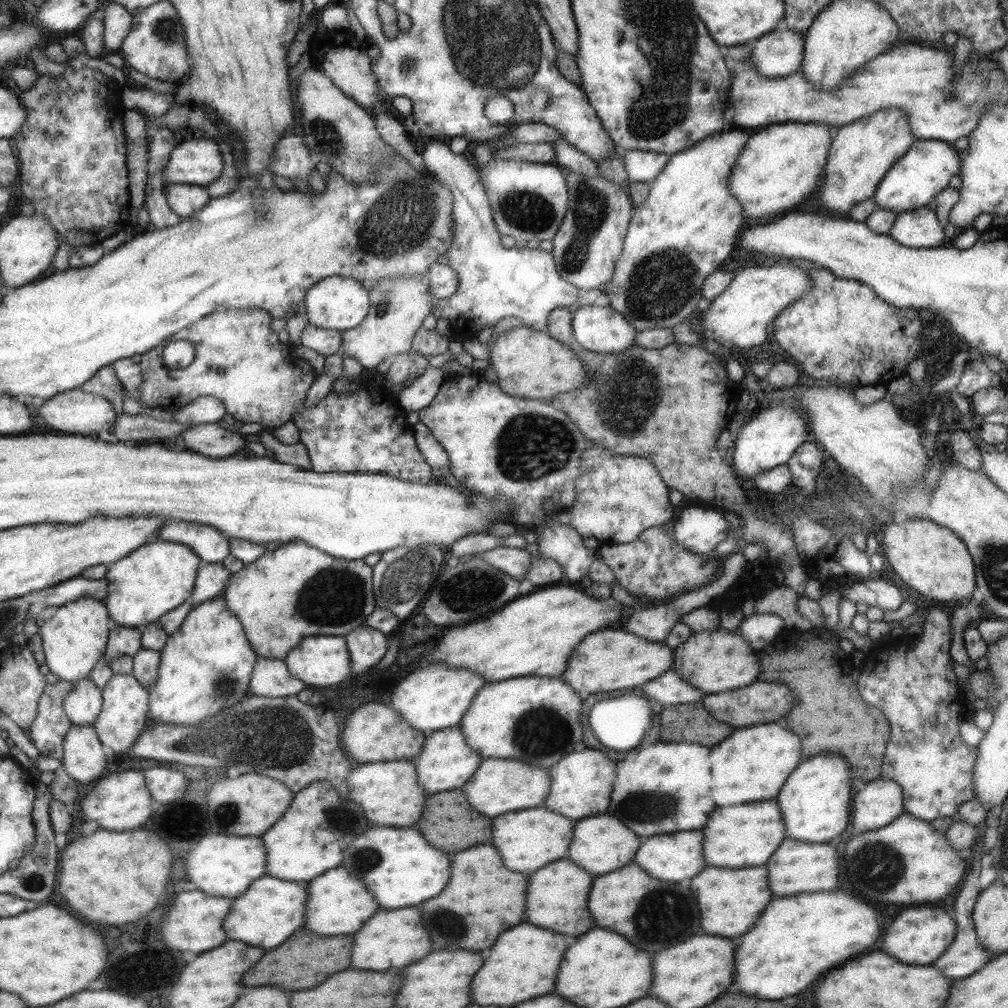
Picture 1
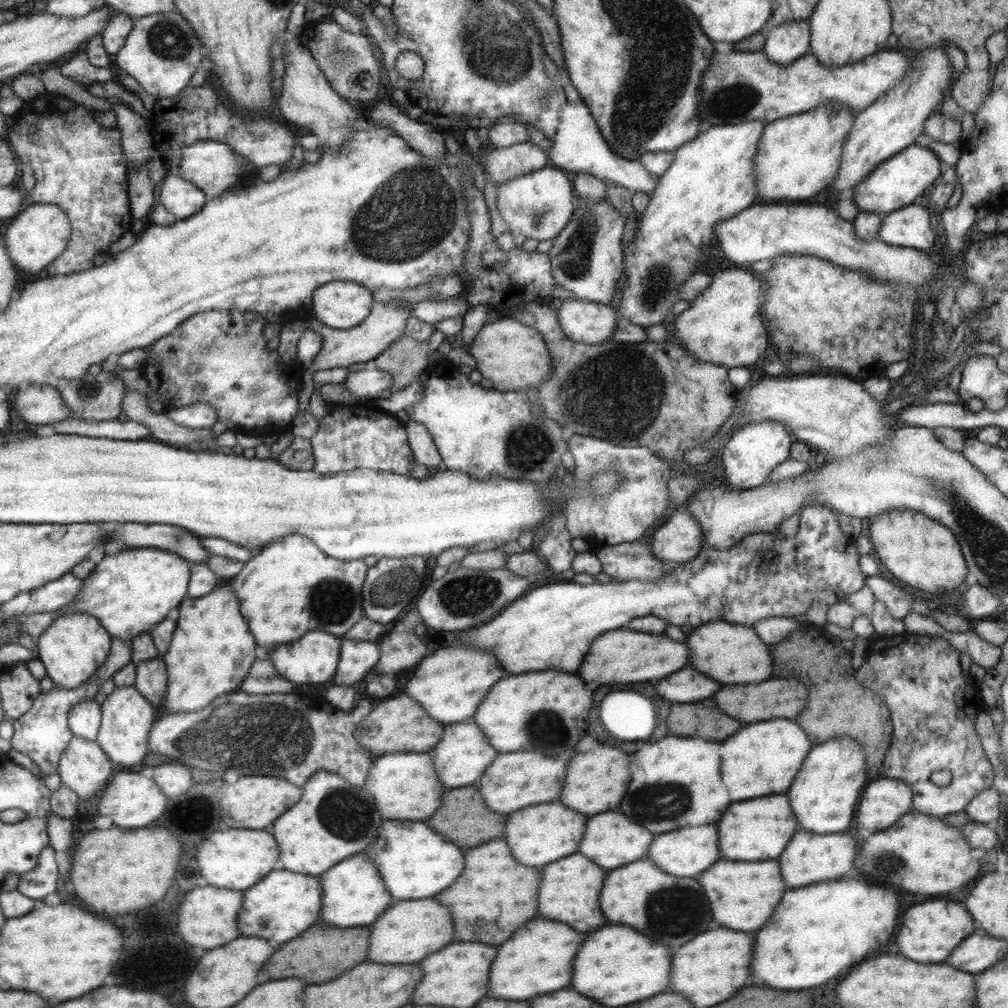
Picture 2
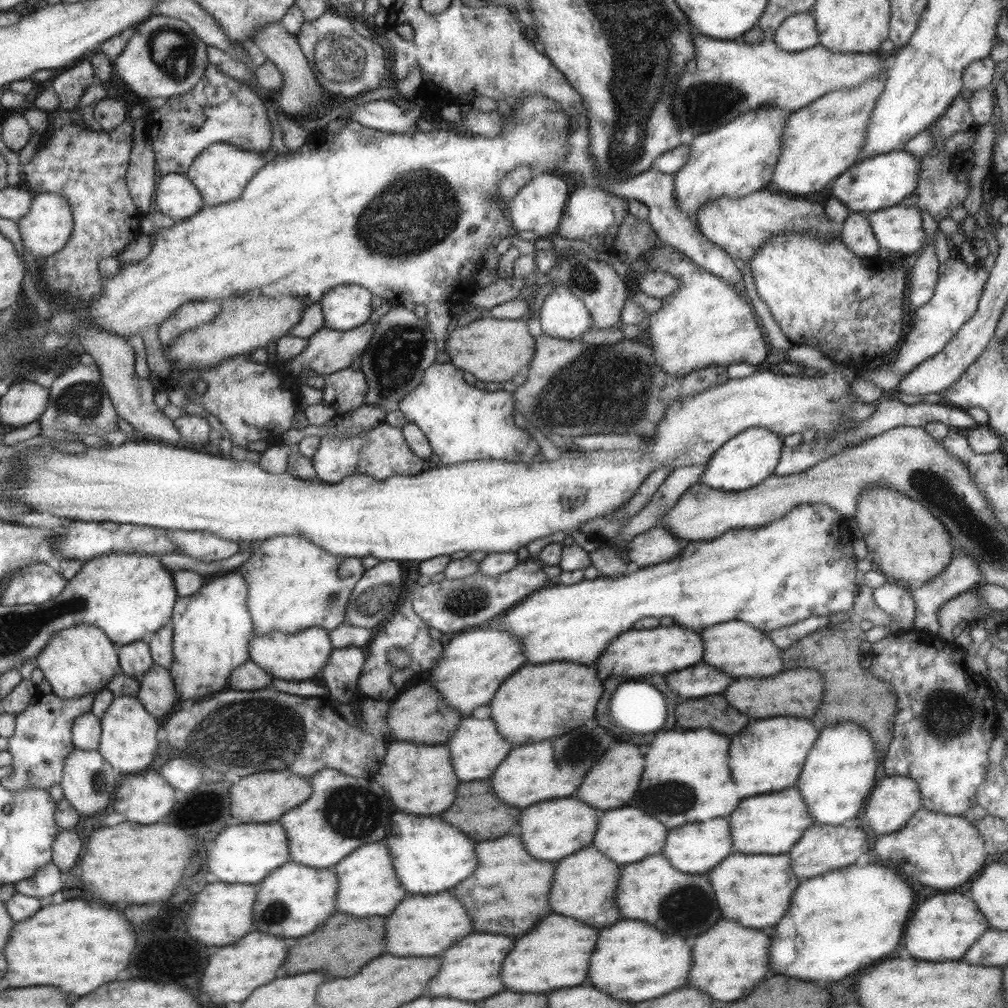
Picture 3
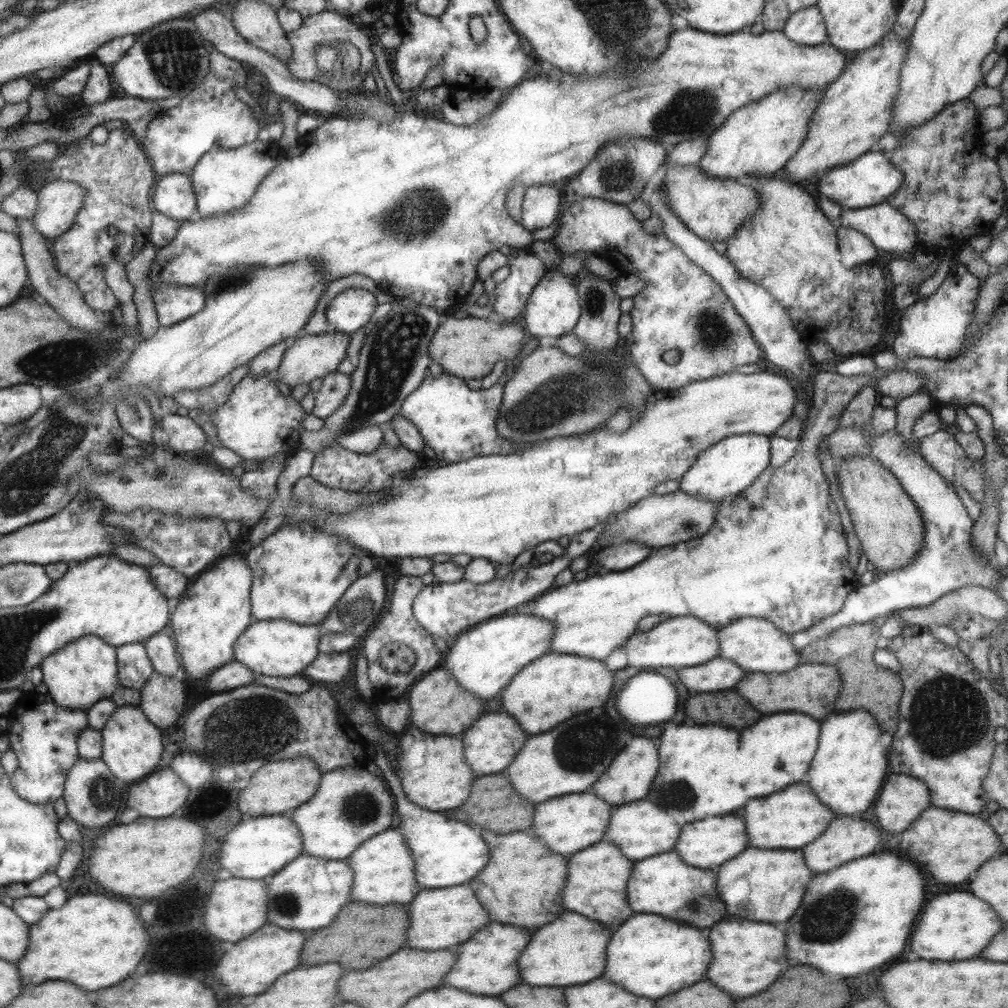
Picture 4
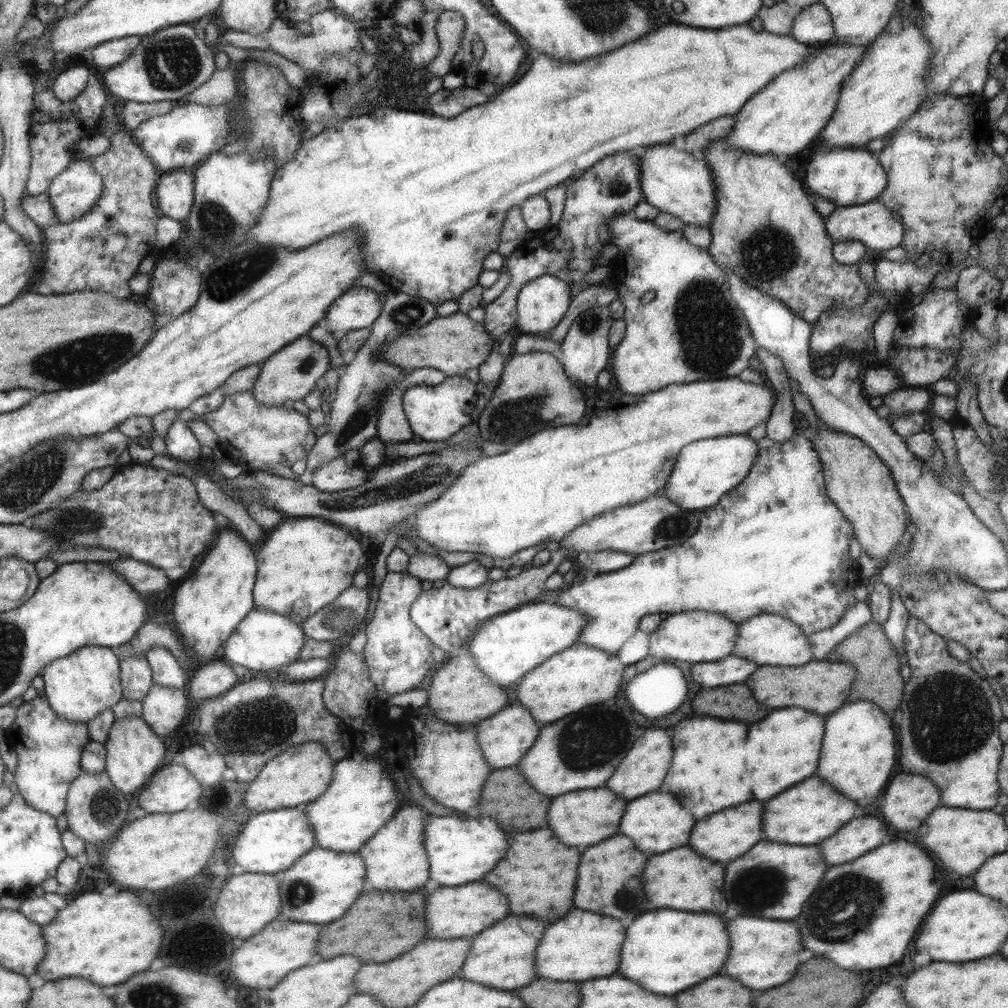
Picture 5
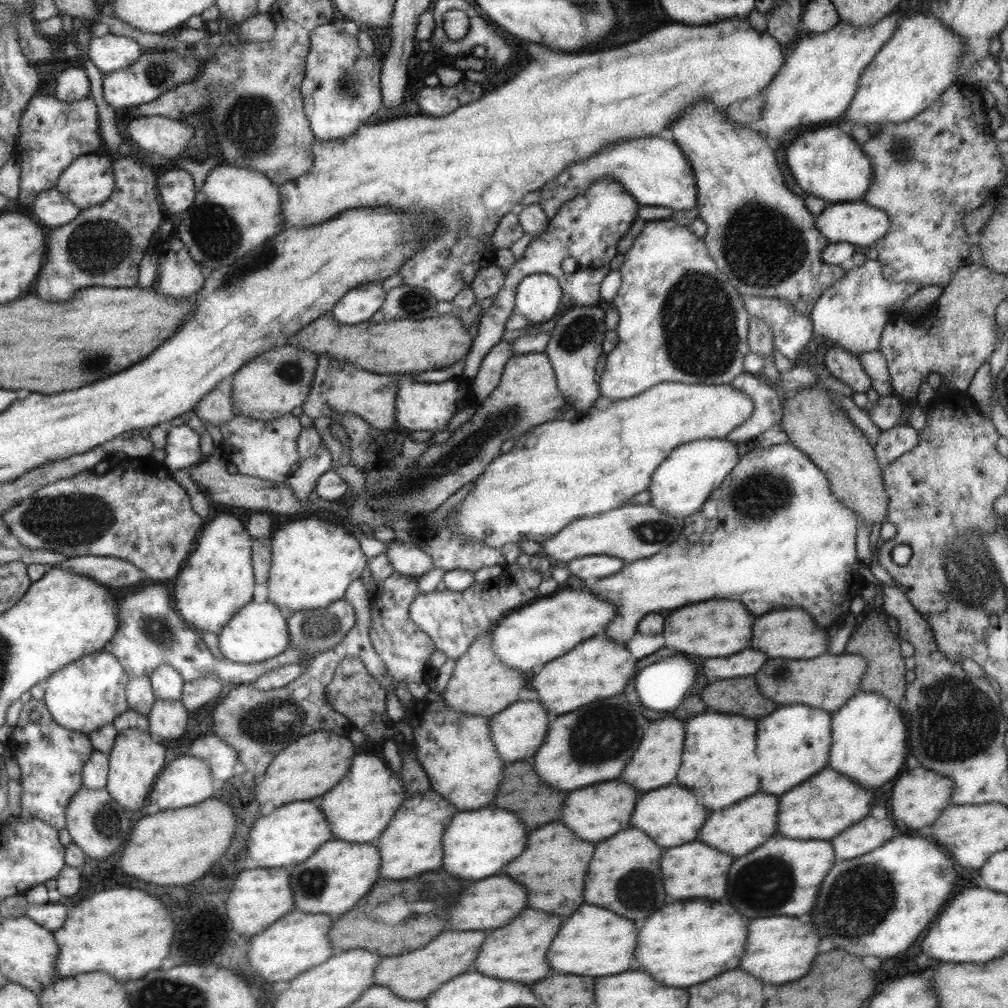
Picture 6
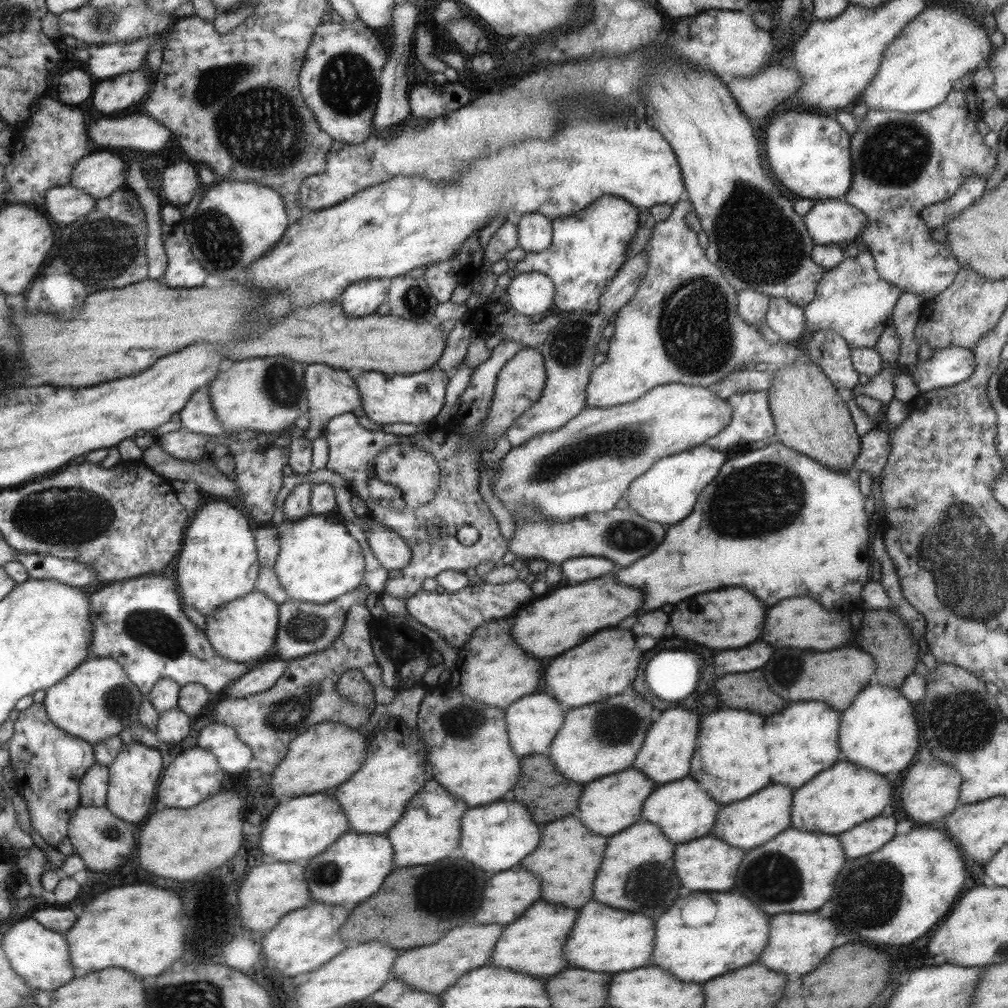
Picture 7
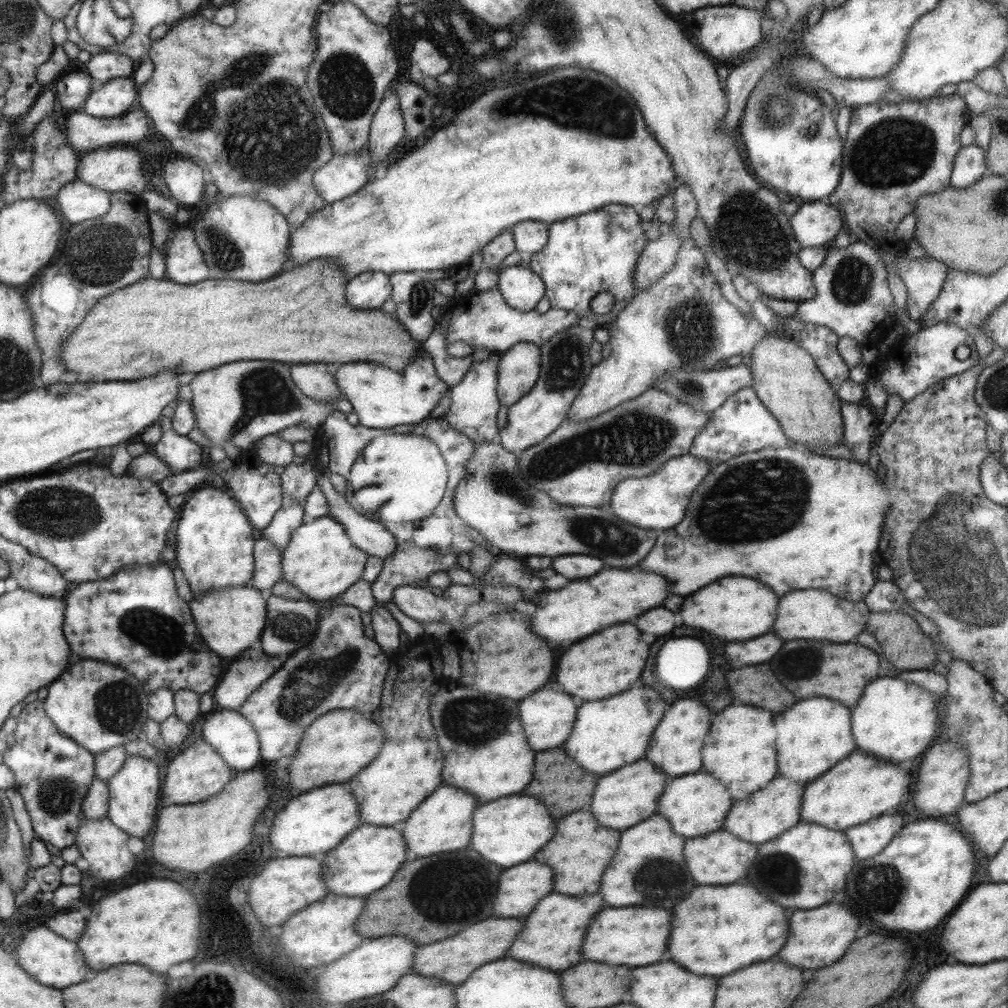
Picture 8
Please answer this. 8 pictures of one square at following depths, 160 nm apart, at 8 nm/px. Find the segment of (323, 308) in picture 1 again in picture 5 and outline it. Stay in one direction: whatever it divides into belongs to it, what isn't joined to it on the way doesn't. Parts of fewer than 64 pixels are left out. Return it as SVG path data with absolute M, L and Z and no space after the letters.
M353 286L331 303L324 319L328 330L339 340L349 330L369 327L381 307L379 294L373 289Z

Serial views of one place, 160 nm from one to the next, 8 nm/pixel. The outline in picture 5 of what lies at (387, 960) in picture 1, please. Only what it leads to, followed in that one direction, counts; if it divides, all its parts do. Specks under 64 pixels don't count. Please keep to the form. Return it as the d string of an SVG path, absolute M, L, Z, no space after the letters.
M473 882L465 886L441 886L433 890L431 894L426 893L425 922L427 926L427 936L429 938L472 938L479 934L481 930L489 928L491 924L499 922L501 918L507 916L507 898L487 882Z

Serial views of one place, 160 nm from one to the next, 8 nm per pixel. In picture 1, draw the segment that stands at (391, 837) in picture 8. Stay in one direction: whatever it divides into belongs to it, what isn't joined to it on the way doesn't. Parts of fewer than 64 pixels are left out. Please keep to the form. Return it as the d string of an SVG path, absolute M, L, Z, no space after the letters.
M267 874L256 878L244 894L232 899L229 912L222 922L226 938L241 941L264 950L273 949L287 940L294 930L304 926L307 887L304 882L293 882Z

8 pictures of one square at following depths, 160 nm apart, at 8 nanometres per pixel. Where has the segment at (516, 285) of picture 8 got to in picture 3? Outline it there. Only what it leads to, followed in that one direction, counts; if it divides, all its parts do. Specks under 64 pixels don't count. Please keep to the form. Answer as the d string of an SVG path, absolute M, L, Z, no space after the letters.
M559 284L546 295L535 315L539 317L542 334L567 340L578 339L592 321L583 302Z

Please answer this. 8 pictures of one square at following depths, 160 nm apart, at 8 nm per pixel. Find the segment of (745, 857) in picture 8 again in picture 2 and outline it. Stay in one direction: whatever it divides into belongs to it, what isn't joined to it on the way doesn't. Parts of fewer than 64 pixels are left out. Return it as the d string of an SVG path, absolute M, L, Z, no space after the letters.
M646 857L606 874L607 882L603 882L601 888L599 906L609 922L629 924L647 934L651 940L665 944L671 952L709 928L709 902L703 898L703 890L699 890L699 882L695 882L695 878L675 878Z

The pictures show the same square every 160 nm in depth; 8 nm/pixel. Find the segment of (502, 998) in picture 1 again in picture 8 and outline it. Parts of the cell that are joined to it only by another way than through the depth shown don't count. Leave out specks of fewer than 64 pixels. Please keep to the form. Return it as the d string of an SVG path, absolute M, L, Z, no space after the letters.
M627 906L627 908L603 908L591 920L583 940L583 956L593 962L607 962L607 964L625 964L625 966L647 966L661 960L661 954L667 950L667 938L671 932L671 910L651 908L651 906Z

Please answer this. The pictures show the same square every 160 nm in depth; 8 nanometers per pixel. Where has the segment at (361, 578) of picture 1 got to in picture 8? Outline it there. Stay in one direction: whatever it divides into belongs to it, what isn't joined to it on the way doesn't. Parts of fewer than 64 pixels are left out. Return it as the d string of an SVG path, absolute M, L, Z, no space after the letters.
M330 516L303 521L291 533L287 546L280 553L281 580L315 601L331 601L358 582L368 557L349 540L343 526Z

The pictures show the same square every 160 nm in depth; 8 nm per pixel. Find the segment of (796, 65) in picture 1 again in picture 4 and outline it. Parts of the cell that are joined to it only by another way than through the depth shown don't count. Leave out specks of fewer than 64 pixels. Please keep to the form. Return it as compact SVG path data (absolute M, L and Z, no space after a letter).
M817 5L791 14L781 31L798 45L815 46L827 42L825 23Z

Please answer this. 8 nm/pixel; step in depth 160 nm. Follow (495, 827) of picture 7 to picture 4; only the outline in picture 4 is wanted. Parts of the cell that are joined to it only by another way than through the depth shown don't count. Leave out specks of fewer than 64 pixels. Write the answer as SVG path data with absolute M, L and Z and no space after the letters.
M379 766L377 773L387 778L389 782L388 788L394 797L395 821L393 826L401 831L409 852L413 855L415 876L419 886L425 886L427 889L463 884L471 880L487 864L489 848L483 842L484 838L477 834L478 829L466 822L447 818L444 814L437 814L437 812L429 812L409 802L397 778L391 774L389 766Z

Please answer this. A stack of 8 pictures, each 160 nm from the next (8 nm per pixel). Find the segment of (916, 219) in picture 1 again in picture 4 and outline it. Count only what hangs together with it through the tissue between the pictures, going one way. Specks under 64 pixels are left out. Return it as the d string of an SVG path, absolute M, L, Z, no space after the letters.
M885 201L858 209L847 210L842 207L837 223L839 223L839 225L835 225L837 228L841 226L864 234L875 248L885 250L894 256L910 256L919 246L916 237L917 231L915 231L913 223Z

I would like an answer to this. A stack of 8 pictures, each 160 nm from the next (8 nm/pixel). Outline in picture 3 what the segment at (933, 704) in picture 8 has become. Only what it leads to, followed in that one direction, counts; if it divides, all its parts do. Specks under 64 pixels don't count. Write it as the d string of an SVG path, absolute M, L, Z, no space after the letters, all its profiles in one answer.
M847 721L823 728L809 750L795 784L814 822L830 825L841 822L843 825L845 820L853 818L874 787L878 761L865 727Z

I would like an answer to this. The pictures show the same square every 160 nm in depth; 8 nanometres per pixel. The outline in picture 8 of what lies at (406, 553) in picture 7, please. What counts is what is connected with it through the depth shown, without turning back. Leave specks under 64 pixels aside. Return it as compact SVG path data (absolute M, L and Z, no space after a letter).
M317 470L316 487L325 497L328 516L336 520L349 540L363 552L387 558L396 548L394 536L380 523L357 513L333 486L329 483L328 474Z

